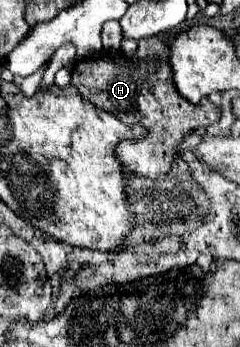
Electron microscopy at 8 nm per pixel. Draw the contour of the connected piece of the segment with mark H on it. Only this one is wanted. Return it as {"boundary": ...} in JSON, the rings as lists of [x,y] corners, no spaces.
{"boundary":[[[161,38],[141,40],[137,52],[129,58],[115,52],[107,58],[81,60],[71,72],[71,84],[79,90],[81,98],[97,108],[103,108],[105,112],[115,114],[123,124],[141,124],[147,128],[147,136],[143,140],[117,146],[117,156],[133,174],[151,180],[167,178],[173,172],[173,164],[181,156],[177,154],[177,146],[183,142],[183,136],[221,118],[221,108],[215,104],[195,106],[175,90],[173,70],[169,64],[169,46]]]}

